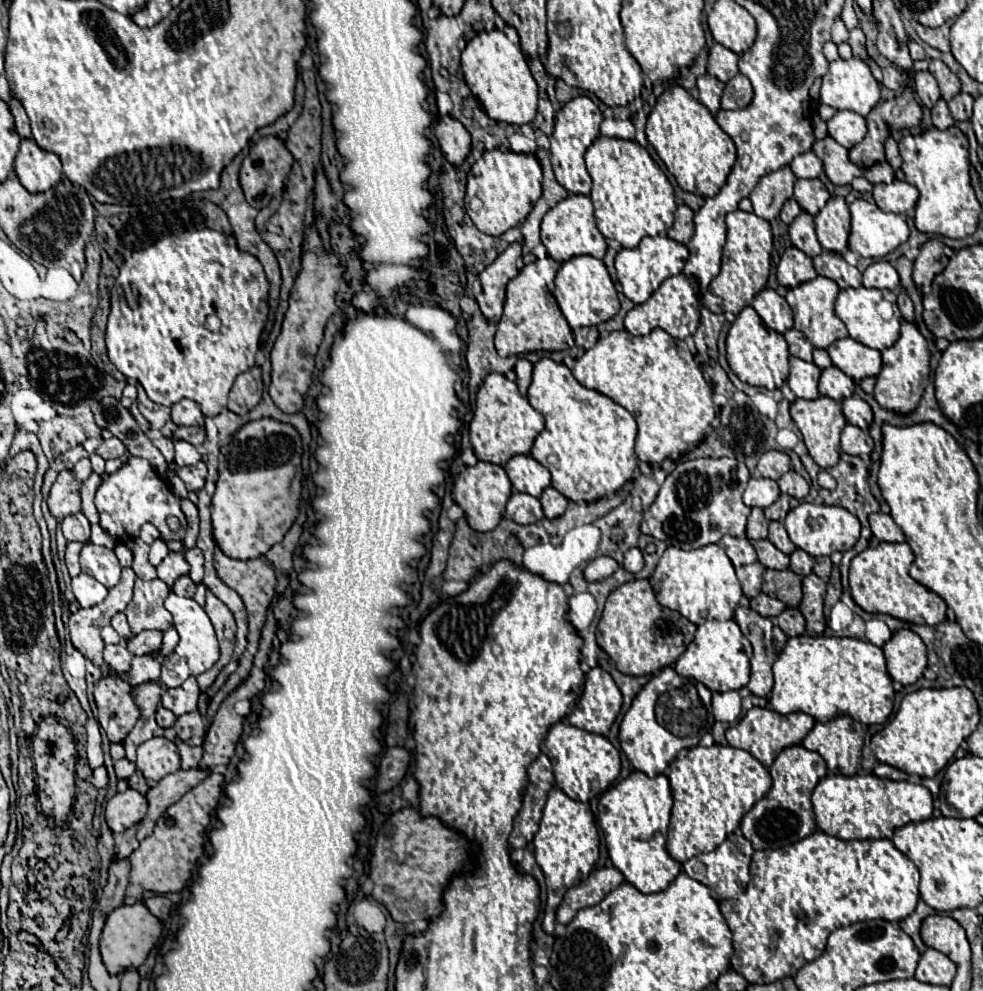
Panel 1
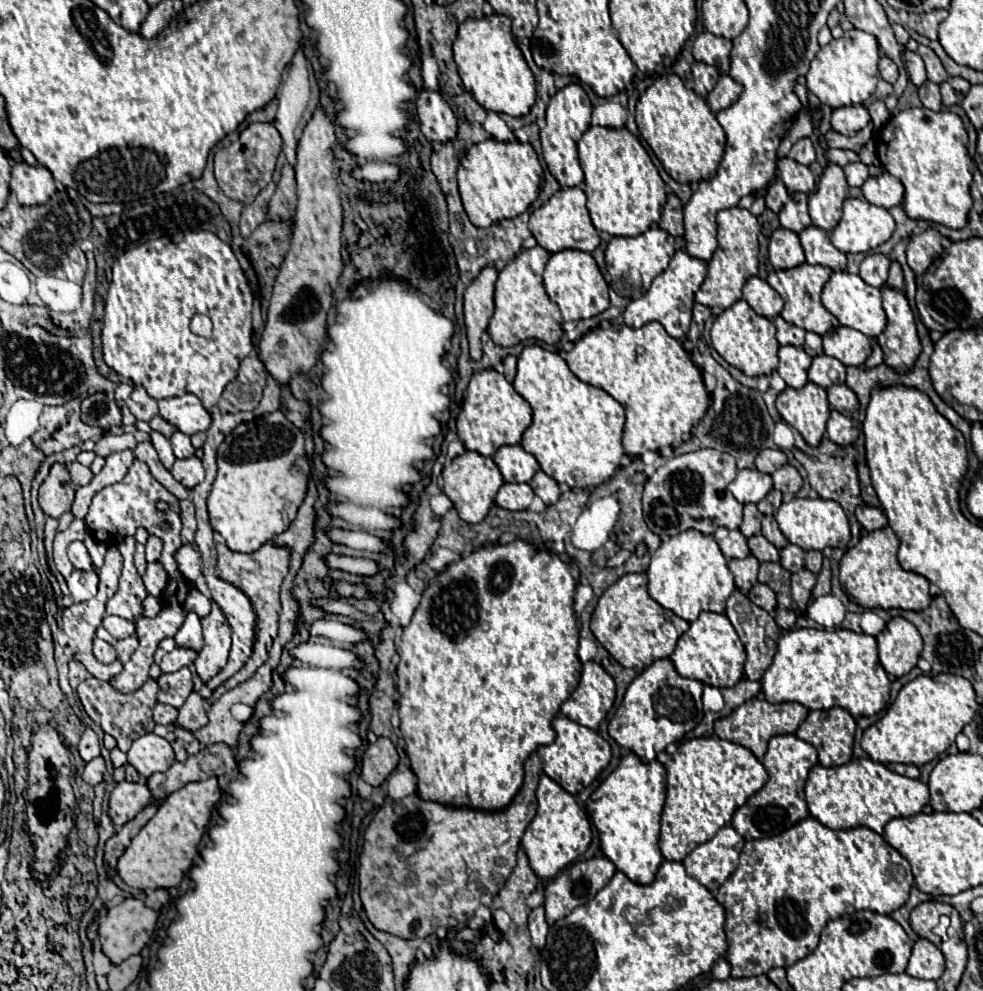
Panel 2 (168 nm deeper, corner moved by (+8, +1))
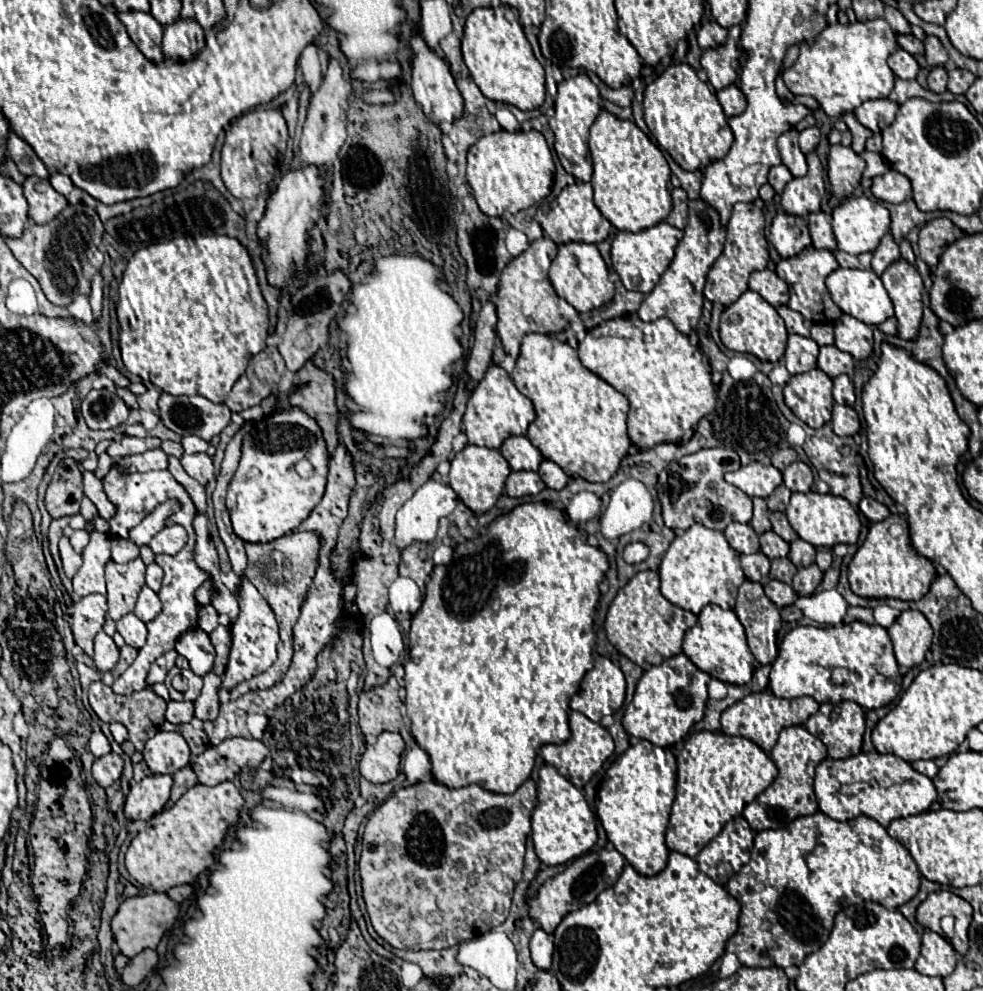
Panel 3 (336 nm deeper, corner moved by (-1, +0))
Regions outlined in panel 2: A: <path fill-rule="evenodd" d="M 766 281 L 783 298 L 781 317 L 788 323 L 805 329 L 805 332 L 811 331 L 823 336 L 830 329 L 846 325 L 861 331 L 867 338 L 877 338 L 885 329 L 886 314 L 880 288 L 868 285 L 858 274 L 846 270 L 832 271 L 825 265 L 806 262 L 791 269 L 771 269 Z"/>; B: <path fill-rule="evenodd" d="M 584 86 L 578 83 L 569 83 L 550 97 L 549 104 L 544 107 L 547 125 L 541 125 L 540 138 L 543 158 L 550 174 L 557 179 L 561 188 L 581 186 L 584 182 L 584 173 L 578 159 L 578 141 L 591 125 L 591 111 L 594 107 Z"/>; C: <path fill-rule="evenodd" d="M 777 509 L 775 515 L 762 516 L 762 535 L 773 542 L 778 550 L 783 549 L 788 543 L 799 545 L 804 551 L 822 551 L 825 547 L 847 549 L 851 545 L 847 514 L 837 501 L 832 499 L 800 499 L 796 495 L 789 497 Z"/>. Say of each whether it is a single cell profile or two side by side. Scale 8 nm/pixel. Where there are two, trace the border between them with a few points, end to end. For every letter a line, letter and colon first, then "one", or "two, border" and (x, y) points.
A: two, border (832, 271), (822, 286), (820, 300), (840, 324)
B: one
C: two, border (774, 515), (780, 532), (788, 542)

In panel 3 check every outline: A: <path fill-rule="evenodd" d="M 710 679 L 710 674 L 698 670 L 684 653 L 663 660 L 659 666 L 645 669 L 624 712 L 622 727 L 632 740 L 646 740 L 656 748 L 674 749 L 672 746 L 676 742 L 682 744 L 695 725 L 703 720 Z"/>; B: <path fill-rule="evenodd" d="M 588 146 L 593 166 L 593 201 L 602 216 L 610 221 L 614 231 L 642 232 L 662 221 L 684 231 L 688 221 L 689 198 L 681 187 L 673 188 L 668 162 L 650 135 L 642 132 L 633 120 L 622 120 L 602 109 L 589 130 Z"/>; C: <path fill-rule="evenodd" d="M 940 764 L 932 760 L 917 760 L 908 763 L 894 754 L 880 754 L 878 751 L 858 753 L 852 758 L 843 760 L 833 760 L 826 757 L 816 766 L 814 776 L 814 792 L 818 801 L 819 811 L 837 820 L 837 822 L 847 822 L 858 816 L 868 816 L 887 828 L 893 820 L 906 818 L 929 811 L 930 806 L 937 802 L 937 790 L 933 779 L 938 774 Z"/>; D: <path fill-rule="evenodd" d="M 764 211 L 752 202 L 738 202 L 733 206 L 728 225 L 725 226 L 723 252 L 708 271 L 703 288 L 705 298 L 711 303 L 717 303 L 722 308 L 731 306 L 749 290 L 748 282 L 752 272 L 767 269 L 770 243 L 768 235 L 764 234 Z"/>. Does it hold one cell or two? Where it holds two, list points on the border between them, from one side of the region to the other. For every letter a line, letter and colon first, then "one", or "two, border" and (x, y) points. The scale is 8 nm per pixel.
A: one
B: two, border (673, 188), (671, 191), (672, 207), (665, 220)
C: two, border (911, 763), (915, 769), (932, 779)
D: one

